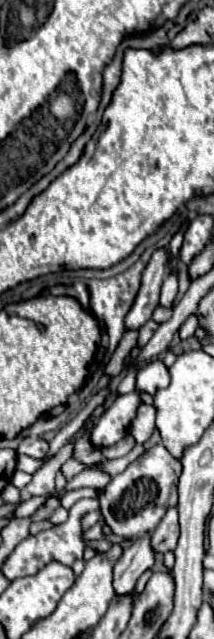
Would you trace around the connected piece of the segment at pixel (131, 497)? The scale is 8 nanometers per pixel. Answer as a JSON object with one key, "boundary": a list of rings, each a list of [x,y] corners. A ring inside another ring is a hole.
{"boundary":[[[162,444],[152,446],[142,456],[138,456],[122,474],[114,476],[108,486],[100,492],[100,510],[106,518],[106,524],[118,536],[138,536],[152,532],[168,508],[178,502],[178,476],[182,464],[178,458],[170,456]]]}

